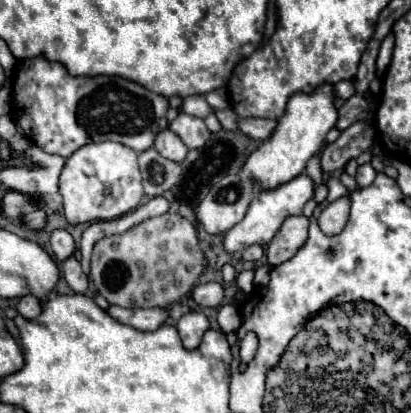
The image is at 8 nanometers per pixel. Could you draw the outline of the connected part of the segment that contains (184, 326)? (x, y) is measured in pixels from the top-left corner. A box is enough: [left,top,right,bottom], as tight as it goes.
[177,312,209,350]

